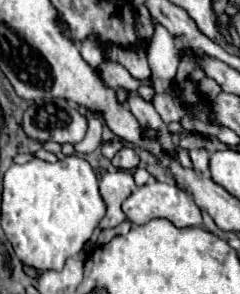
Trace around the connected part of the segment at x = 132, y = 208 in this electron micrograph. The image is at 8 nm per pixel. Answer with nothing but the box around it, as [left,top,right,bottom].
[124,182,202,226]

